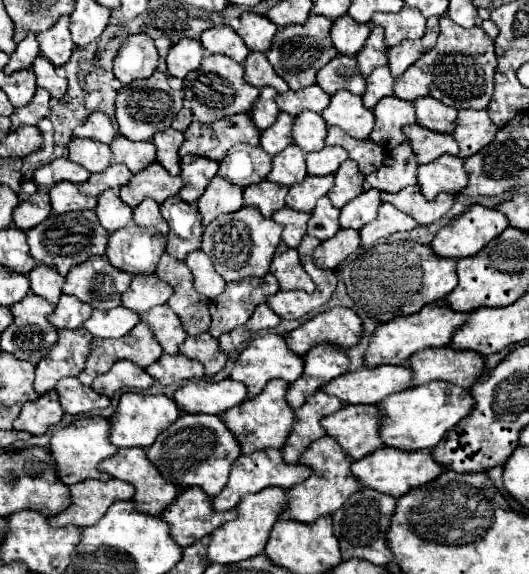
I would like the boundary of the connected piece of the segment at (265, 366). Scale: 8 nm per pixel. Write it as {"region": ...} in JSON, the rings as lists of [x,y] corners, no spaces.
{"region":[[[266,334],[260,336],[256,340],[252,340],[238,356],[238,362],[232,368],[230,378],[244,382],[248,388],[248,398],[254,398],[256,394],[260,394],[266,386],[268,380],[272,378],[282,378],[286,382],[294,382],[296,378],[300,378],[304,374],[304,358],[296,356],[288,346],[284,336],[276,336],[276,334]]]}

